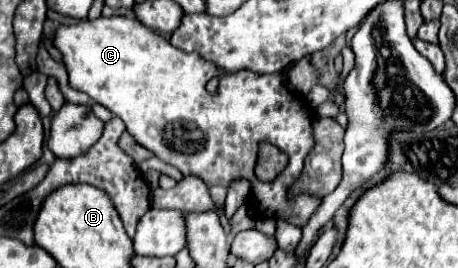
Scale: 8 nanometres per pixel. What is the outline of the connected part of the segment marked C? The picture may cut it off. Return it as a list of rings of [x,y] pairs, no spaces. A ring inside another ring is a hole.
[[[99,17],[59,27],[55,47],[63,53],[69,83],[121,117],[137,143],[161,161],[175,165],[183,175],[195,175],[207,187],[229,187],[235,179],[247,179],[251,183],[249,203],[259,217],[281,219],[299,229],[319,209],[321,197],[309,193],[291,197],[291,187],[315,143],[313,111],[301,95],[285,87],[279,71],[275,75],[251,75],[251,71],[223,75],[215,63],[179,51],[135,17]],[[213,77],[219,77],[219,95],[209,95],[205,89]],[[263,141],[289,157],[285,171],[271,183],[255,177],[259,143]]]

